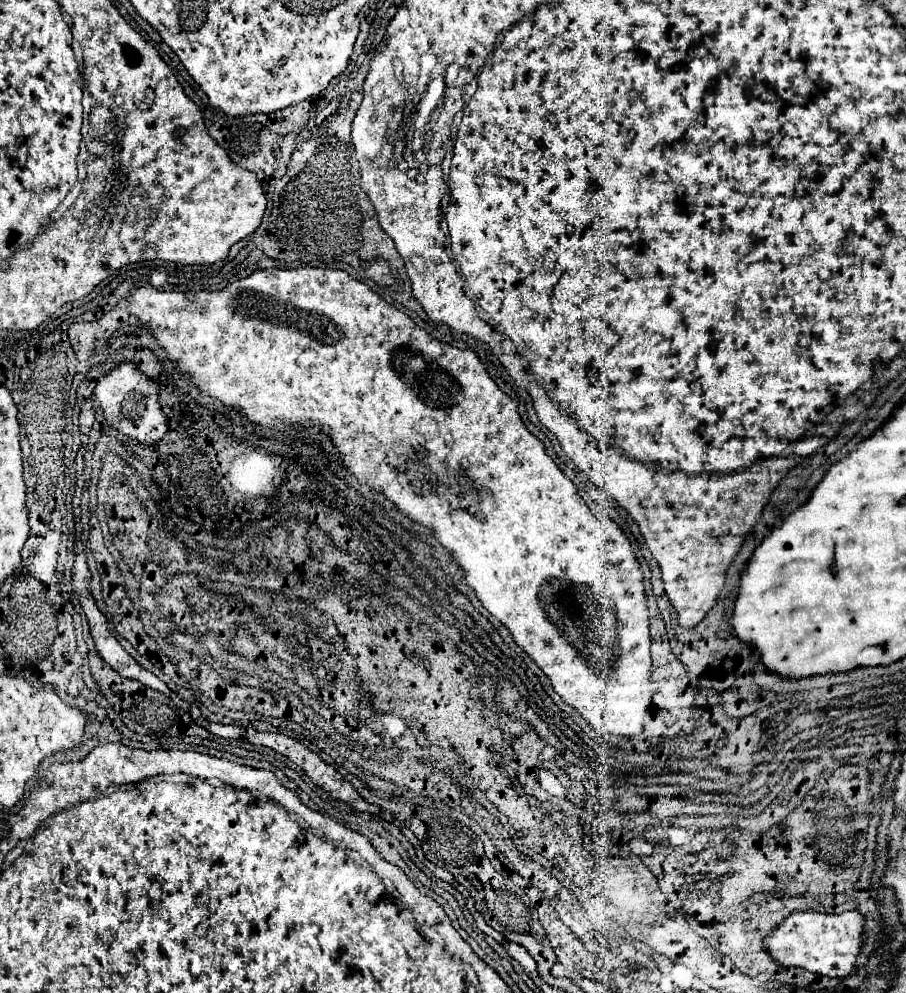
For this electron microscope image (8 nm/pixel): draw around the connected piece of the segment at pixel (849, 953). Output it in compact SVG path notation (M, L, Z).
M792 911L780 921L764 939L764 951L782 967L802 967L816 975L846 977L854 973L856 955L860 951L860 933L864 917L858 911L846 911L840 915L816 913L816 911Z

